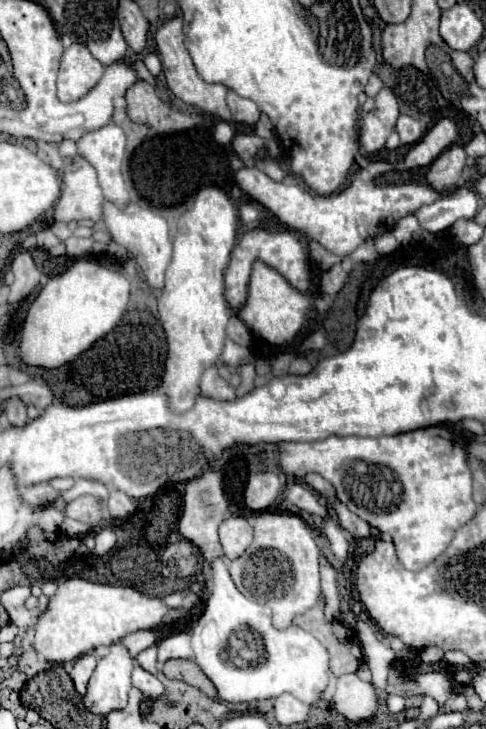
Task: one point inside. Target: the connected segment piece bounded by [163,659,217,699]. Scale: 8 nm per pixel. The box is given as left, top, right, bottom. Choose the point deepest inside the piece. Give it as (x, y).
(183, 669)

